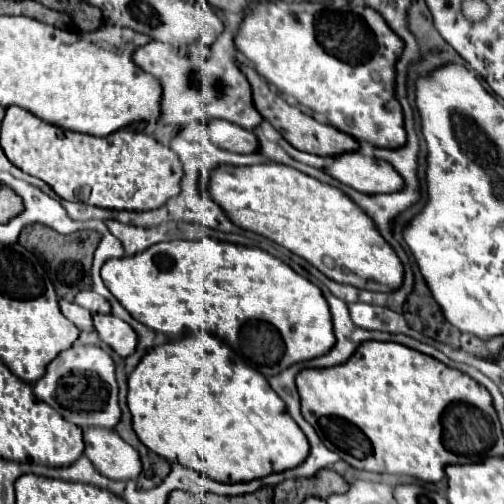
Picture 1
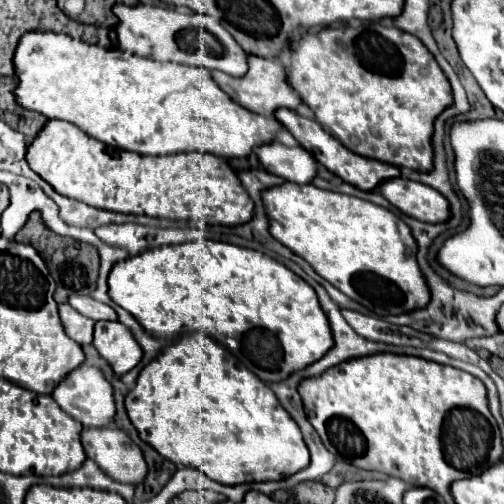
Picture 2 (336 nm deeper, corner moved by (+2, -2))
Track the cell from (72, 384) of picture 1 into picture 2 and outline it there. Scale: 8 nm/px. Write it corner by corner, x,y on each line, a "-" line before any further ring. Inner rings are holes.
80,364
76,370
72,370
72,374
68,374
64,380
60,380
60,384
52,392
52,398
68,416
72,416
82,426
110,426
114,420
114,414
116,414
112,386
104,378
102,370
96,366

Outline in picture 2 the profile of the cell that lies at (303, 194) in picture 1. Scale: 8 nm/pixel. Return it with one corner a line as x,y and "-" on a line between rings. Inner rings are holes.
284,182
262,190
262,200
266,216
270,218
270,234
288,246
294,254
304,258
316,274
334,284
352,300
366,306
378,316
402,314
416,308
424,308
430,300
426,280
416,262
416,240
410,228
390,210
366,202
362,198
352,198
348,194
338,194
330,190
320,190
314,184
292,184

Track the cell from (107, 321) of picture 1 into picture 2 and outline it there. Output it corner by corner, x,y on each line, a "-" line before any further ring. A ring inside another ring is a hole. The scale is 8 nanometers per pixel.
96,322
94,348
110,362
116,376
132,370
142,358
142,348
136,344
132,332
120,322

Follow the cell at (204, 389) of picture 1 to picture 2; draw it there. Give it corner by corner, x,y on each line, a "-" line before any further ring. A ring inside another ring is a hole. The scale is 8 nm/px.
202,332
182,336
178,342
166,346
156,360
144,366
124,404
140,438
160,456
174,464
194,466
220,484
284,480
310,462
298,424
284,412
270,386
244,368
224,346

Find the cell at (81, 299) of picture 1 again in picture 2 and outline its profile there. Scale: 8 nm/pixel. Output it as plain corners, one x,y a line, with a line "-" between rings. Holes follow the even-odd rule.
74,294
74,296
70,296
68,302
70,302
70,306
76,308
80,314
84,314
84,316
96,320
96,322
98,322
98,320
118,320
116,312
114,312
108,304
98,302
98,300
94,300
92,296

